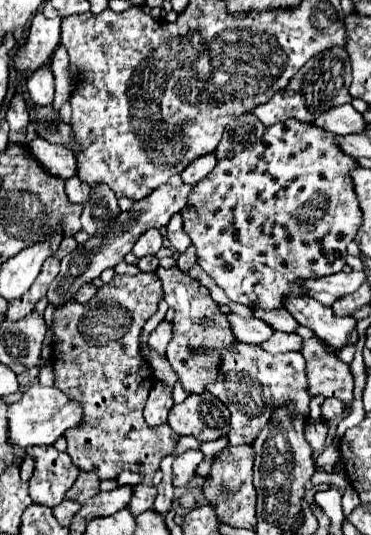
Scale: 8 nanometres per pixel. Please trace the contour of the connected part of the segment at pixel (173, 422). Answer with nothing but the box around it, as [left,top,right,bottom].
[169,392,229,442]

